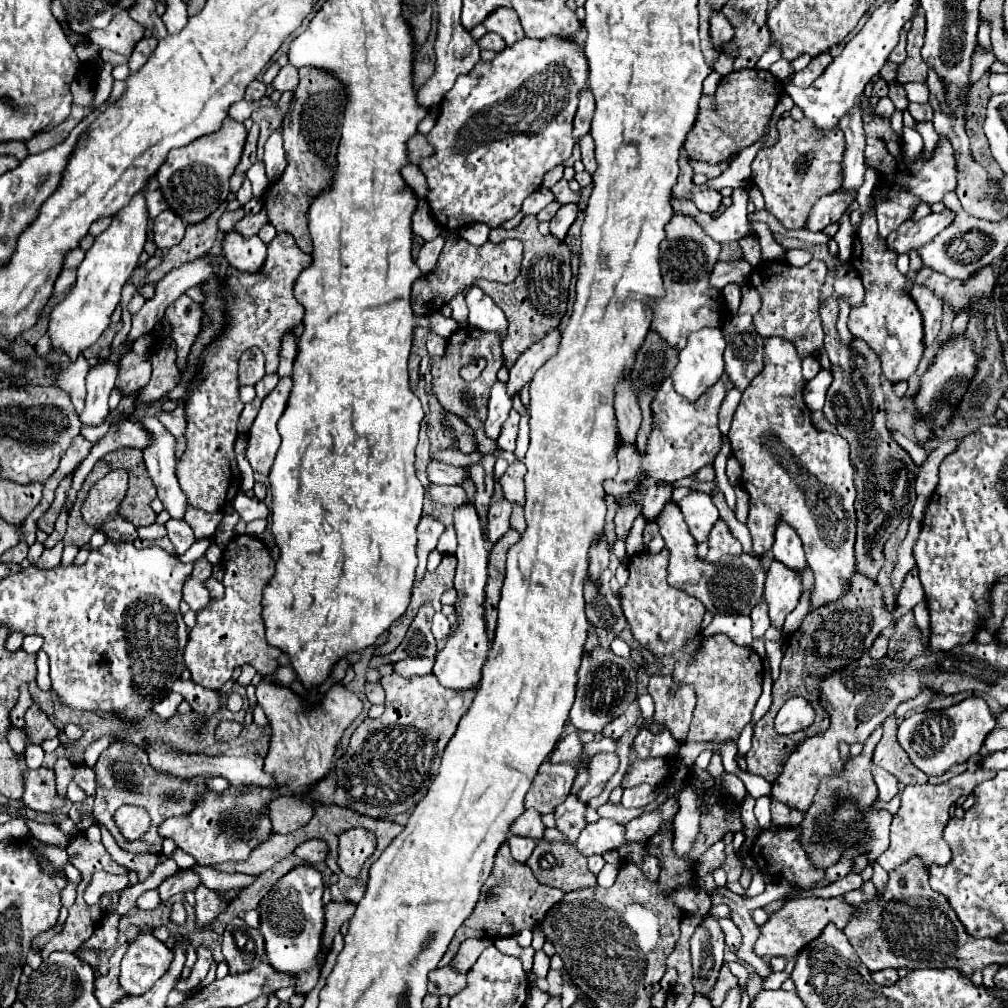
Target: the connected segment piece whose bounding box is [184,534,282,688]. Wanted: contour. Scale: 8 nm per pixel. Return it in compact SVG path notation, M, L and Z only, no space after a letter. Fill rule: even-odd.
M246 534L234 536L224 550L222 564L226 570L224 580L222 580L226 594L222 600L210 600L210 604L202 612L198 612L196 626L190 630L190 640L184 650L184 664L190 670L192 680L206 688L220 688L224 682L228 682L232 678L234 668L242 666L242 664L252 664L262 676L268 676L278 670L278 658L282 656L280 648L266 644L266 630L262 626L262 590L270 582L270 576L274 576L274 572L276 572L274 560L272 560L268 548L258 538L252 538Z

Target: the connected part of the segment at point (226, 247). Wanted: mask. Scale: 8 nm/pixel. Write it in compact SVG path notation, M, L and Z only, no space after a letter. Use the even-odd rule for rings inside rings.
M230 230L224 234L224 240L222 240L222 256L228 260L230 266L238 270L256 272L264 264L266 244L258 236L246 238Z

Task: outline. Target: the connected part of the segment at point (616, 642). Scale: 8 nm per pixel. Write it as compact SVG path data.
M616 637L611 643L611 649L616 655L626 658L636 670L639 670L639 666L630 658L630 648L622 639Z

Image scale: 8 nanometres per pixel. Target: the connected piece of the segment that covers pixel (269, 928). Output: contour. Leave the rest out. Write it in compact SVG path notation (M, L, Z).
M298 864L286 876L282 876L260 900L260 932L266 940L266 958L278 972L290 972L298 976L298 994L306 994L314 988L324 962L318 958L322 948L320 936L324 918L322 892L322 874L308 864Z

